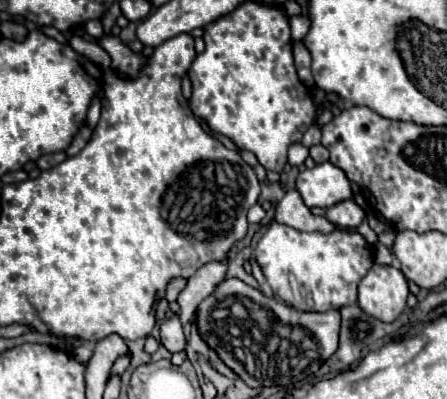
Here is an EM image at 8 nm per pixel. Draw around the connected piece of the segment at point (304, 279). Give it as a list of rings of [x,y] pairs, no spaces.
[[[272,220],[268,224],[268,230],[260,238],[260,242],[256,244],[252,256],[260,264],[260,268],[264,272],[264,278],[270,284],[274,296],[278,296],[288,306],[292,306],[296,310],[302,310],[302,312],[324,312],[328,308],[342,308],[342,306],[356,304],[358,284],[360,284],[362,276],[374,264],[372,246],[356,230],[334,228],[328,234],[322,234],[322,232],[300,232],[300,230],[294,230],[294,228],[286,226],[286,224],[280,224],[276,220]]]

